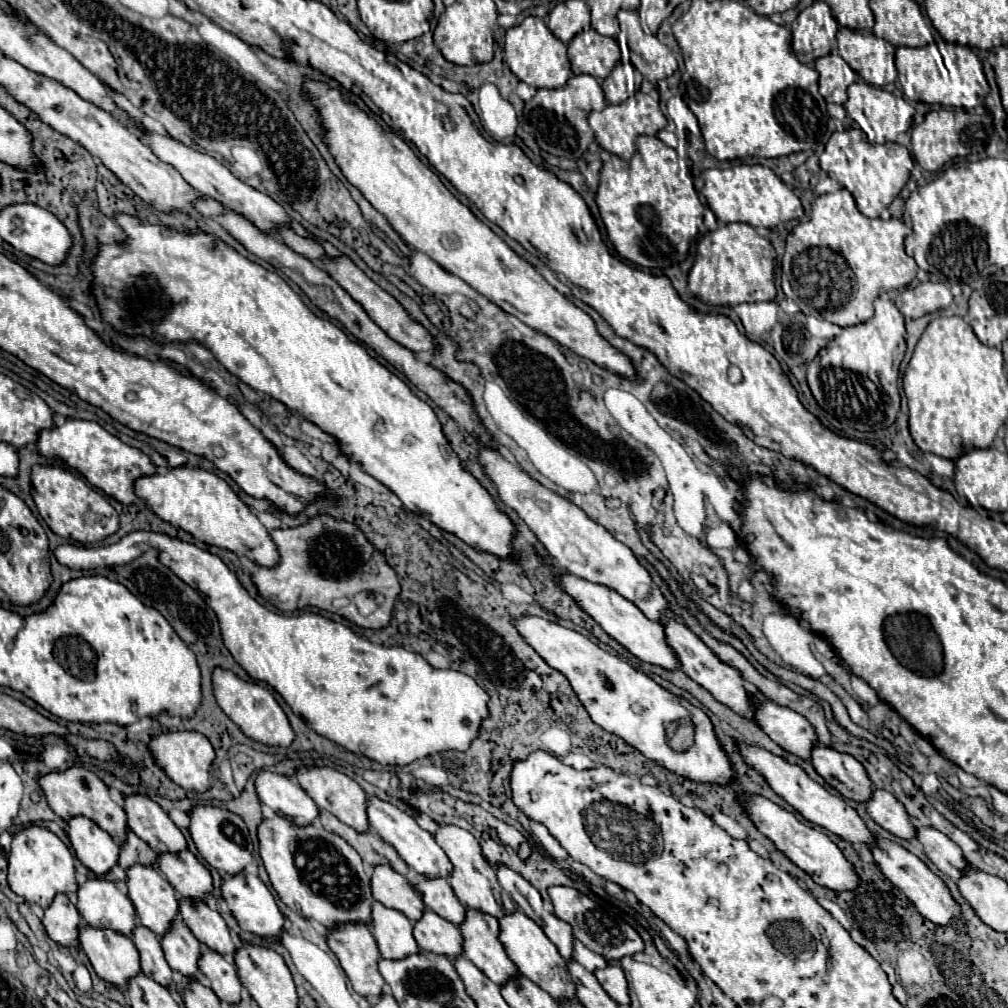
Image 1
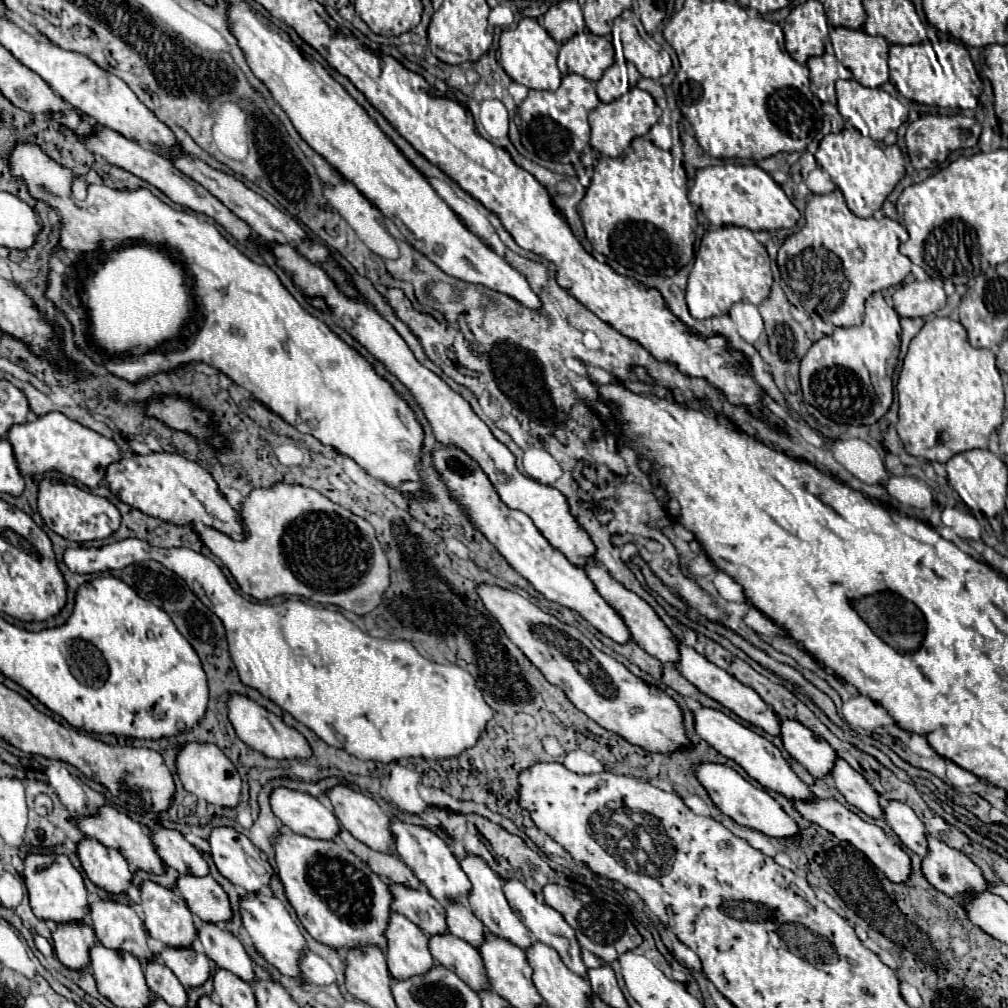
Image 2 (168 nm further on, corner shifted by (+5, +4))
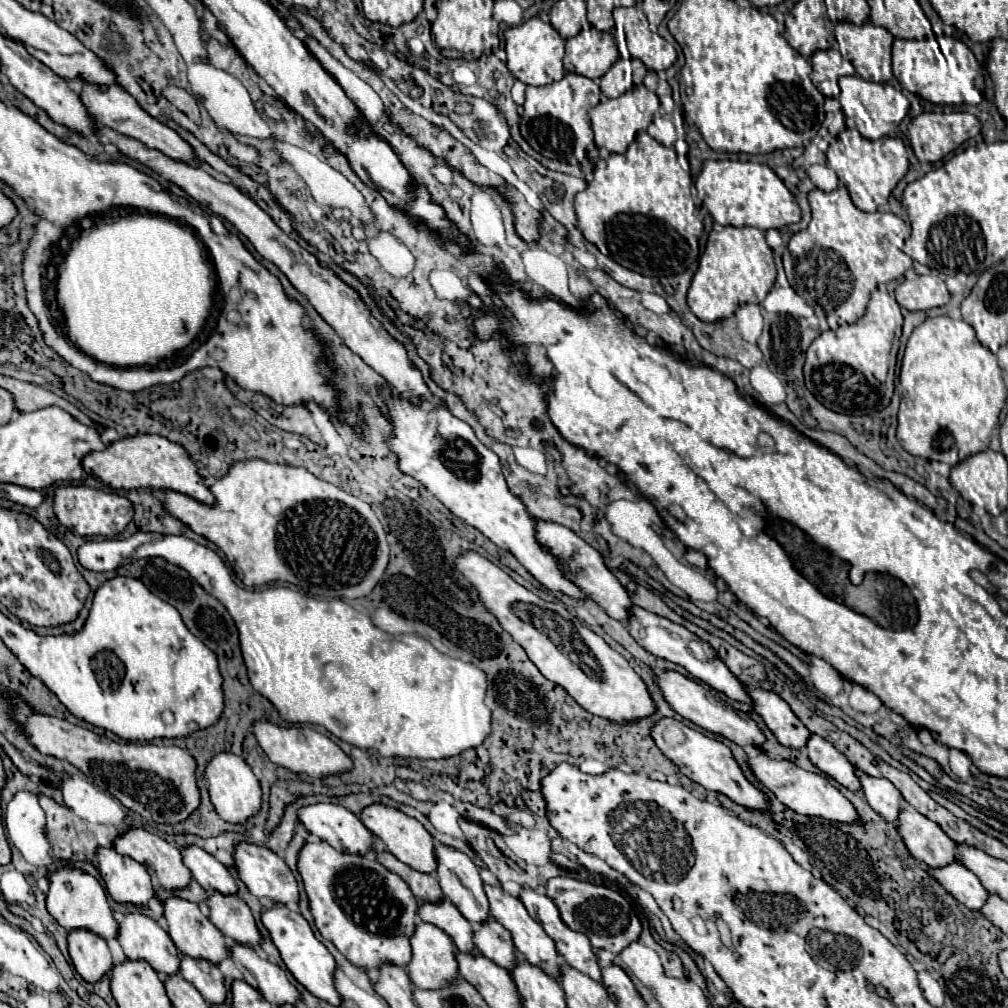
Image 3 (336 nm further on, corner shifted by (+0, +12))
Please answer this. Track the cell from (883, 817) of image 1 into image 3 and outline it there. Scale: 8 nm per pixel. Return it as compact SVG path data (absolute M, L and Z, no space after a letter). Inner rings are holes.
M813 734L811 740L807 742L807 752L809 752L809 760L821 772L829 774L833 780L837 780L841 786L849 788L851 792L861 792L861 782L855 766L831 742Z

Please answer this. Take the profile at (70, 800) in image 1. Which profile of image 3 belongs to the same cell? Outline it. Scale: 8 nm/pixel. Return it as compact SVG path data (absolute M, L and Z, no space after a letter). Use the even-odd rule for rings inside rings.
M127 828L123 834L119 834L113 842L113 848L119 852L119 854L125 854L125 856L131 856L133 860L137 860L139 864L143 864L153 880L155 886L163 886L165 890L177 890L177 888L185 888L187 882L191 880L191 872L189 868L181 862L181 852L177 846L169 844L167 840L159 838L157 834L153 832L147 832L145 828Z

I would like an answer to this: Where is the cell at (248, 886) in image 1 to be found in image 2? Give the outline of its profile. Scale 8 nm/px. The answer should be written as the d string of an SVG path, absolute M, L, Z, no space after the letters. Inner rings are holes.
M268 892L266 894L250 894L248 898L242 898L240 914L242 914L244 928L250 934L256 950L272 966L276 966L280 970L280 974L302 980L300 960L304 956L304 950L306 950L306 940L304 940L300 928L296 926L296 922L292 920L292 916L288 914L288 910L284 908L284 904Z

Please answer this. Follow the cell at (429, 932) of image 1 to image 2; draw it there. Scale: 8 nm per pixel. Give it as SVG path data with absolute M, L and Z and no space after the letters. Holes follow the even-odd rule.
M444 934L444 936L430 936L430 952L434 960L452 970L460 980L464 980L474 992L490 990L490 978L486 976L486 968L482 964L480 952L466 944L464 940Z

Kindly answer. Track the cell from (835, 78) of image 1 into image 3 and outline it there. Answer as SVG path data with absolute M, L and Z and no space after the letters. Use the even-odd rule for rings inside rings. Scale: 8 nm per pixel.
M817 50L811 56L813 84L826 96L837 98L840 94L838 85L839 76L855 74L855 68L841 58L837 50Z

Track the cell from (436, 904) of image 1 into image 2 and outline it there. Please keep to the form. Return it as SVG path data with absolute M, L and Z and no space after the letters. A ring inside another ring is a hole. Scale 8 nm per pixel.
M448 902L446 920L448 920L448 930L450 930L452 936L458 936L460 940L466 940L474 948L482 946L486 928L470 912L470 908L468 908L466 902Z

